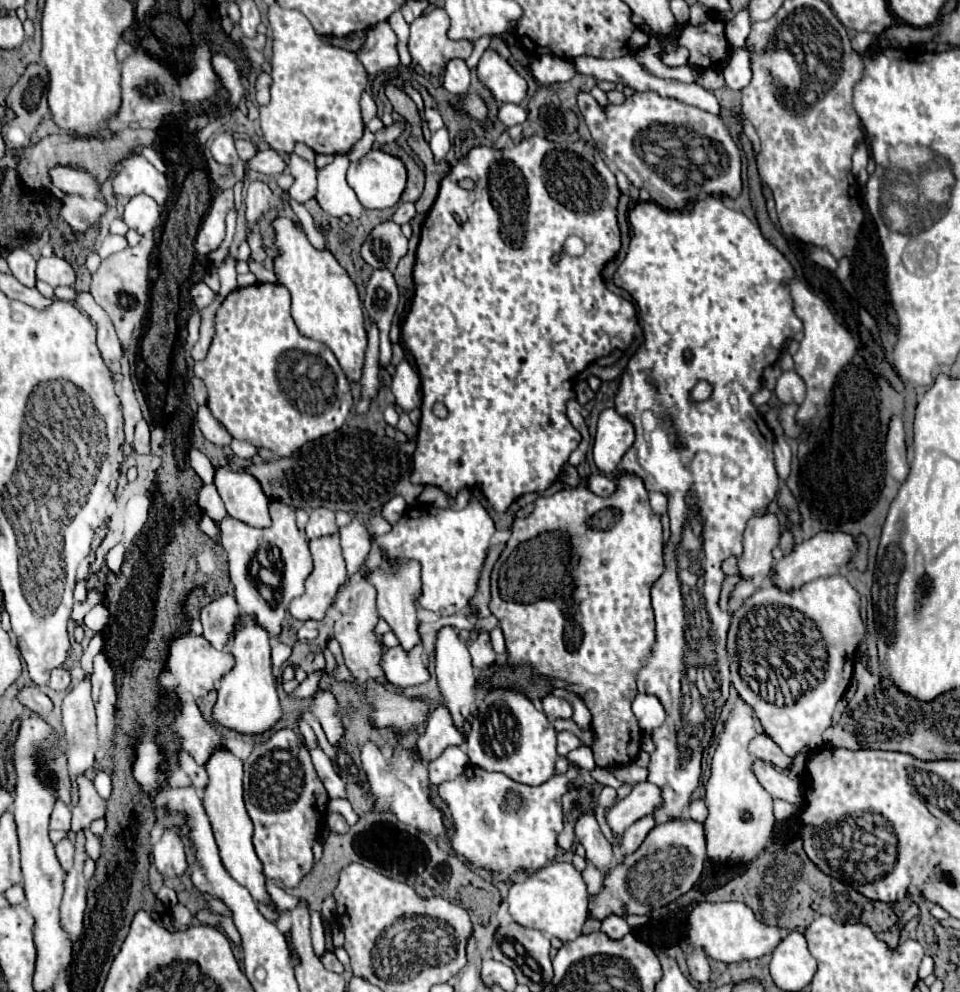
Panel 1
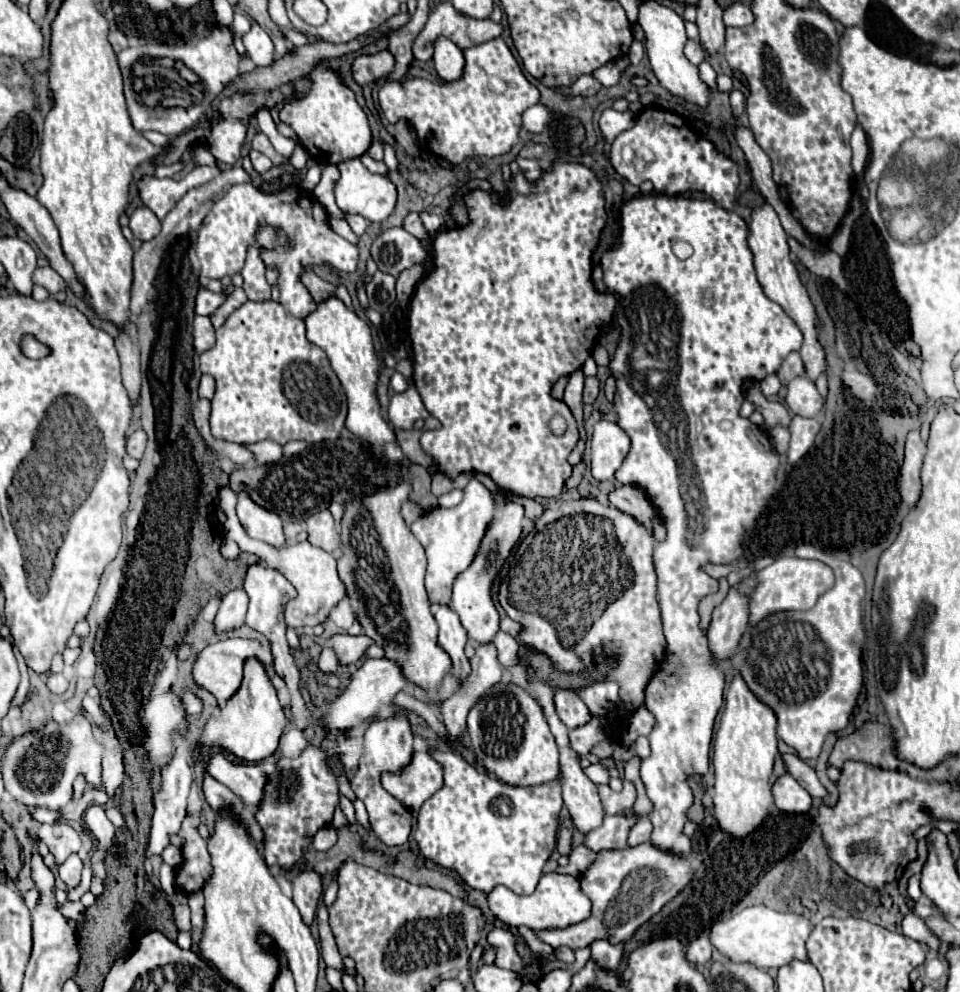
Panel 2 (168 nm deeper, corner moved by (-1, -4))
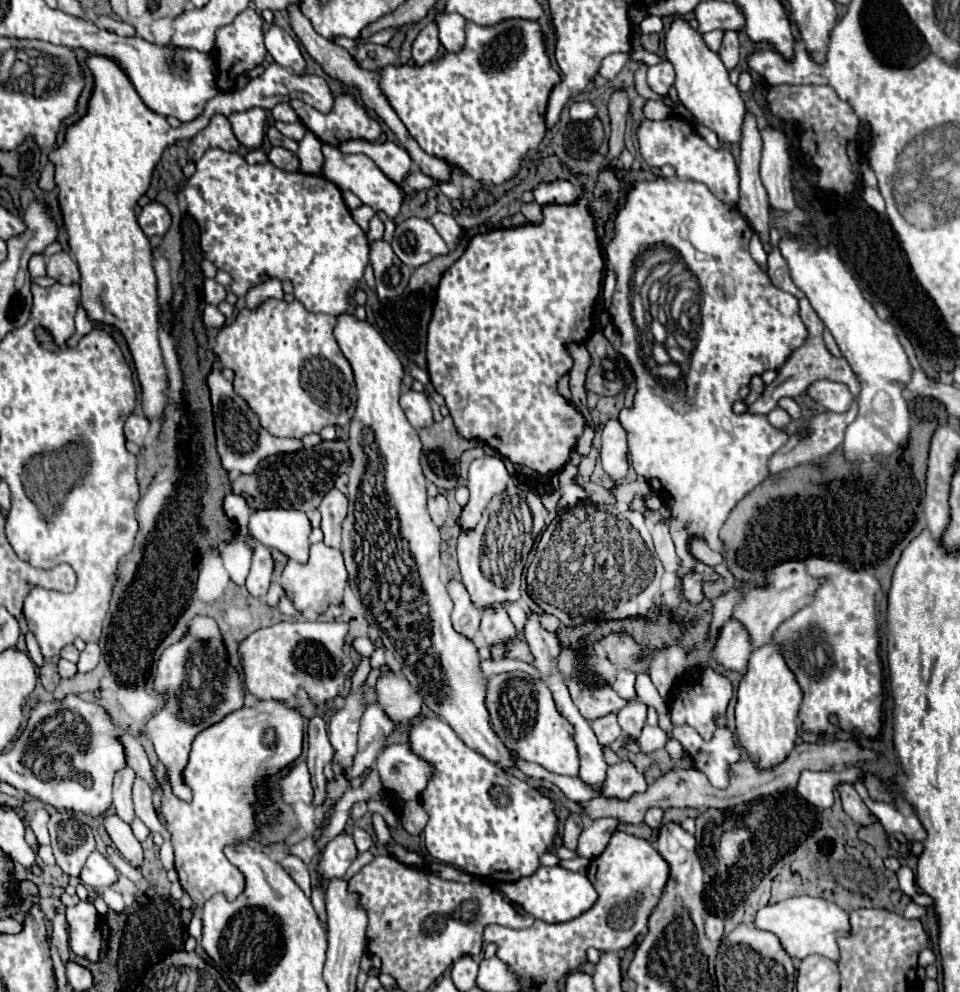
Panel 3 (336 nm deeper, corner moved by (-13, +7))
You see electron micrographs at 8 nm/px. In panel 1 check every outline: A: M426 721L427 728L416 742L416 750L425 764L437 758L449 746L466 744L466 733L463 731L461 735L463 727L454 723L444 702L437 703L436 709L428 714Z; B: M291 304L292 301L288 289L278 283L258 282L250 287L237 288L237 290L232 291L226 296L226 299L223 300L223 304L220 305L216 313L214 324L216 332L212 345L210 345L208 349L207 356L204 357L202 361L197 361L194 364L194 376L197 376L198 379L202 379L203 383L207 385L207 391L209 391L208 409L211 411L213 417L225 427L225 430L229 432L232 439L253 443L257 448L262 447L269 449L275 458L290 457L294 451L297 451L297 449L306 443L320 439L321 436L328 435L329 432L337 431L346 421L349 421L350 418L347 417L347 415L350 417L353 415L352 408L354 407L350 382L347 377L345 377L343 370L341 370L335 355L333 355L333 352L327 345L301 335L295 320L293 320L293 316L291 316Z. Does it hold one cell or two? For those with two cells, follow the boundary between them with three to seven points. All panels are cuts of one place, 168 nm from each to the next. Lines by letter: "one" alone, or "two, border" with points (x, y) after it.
A: one
B: one

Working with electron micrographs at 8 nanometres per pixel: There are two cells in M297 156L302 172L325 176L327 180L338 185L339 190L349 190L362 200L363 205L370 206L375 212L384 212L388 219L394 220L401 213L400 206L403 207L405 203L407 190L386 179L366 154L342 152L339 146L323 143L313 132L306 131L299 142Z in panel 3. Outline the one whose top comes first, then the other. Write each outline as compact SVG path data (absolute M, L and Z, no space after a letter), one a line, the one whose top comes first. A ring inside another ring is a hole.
M306 131L304 133L297 151L302 172L321 175L320 166L323 164L322 144L323 142L313 132Z
M323 143L321 146L323 164L320 166L321 176L338 185L339 190L349 190L362 200L363 205L370 206L375 212L384 212L388 219L394 220L401 213L400 206L405 203L407 190L398 187L392 180L386 179L378 166L366 154L350 154L342 152L339 146Z

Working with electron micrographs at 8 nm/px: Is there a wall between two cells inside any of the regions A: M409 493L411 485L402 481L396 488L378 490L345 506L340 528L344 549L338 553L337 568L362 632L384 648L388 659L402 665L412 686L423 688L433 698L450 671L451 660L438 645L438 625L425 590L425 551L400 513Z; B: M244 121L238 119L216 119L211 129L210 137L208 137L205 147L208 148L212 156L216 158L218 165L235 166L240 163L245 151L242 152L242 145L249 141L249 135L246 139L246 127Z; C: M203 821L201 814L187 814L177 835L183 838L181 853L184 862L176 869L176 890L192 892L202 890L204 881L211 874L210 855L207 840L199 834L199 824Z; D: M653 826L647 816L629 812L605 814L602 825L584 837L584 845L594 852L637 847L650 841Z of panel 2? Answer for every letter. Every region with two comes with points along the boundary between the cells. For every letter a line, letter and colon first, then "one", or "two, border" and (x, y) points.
A: one
B: one
C: one
D: two, border (638, 816), (629, 829), (626, 839), (627, 845)

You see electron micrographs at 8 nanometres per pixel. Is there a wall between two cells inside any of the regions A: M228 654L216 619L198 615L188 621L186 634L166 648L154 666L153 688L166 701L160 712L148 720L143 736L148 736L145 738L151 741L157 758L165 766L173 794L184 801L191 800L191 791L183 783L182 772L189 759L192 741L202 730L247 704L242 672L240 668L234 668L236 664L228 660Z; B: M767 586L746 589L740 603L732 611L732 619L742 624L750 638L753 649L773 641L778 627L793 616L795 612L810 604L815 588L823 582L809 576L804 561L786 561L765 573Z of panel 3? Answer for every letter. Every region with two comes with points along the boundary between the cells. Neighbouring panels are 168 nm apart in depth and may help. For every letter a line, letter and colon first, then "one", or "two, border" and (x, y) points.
A: one
B: one

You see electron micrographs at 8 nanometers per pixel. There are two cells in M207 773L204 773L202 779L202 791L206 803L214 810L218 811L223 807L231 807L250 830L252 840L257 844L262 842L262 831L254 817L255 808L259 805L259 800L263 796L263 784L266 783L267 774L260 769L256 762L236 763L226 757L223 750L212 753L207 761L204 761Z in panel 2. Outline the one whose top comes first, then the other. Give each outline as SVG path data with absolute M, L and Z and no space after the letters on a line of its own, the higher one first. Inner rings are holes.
M221 750L212 753L204 764L212 778L228 787L246 806L255 810L259 800L262 800L263 784L267 780L267 774L256 762L230 761Z
M208 772L204 773L203 778L202 791L204 791L206 803L208 803L214 811L223 809L223 807L231 807L234 813L240 816L242 821L248 826L252 840L260 845L262 842L262 831L254 817L255 810L246 806L236 794L212 778Z

